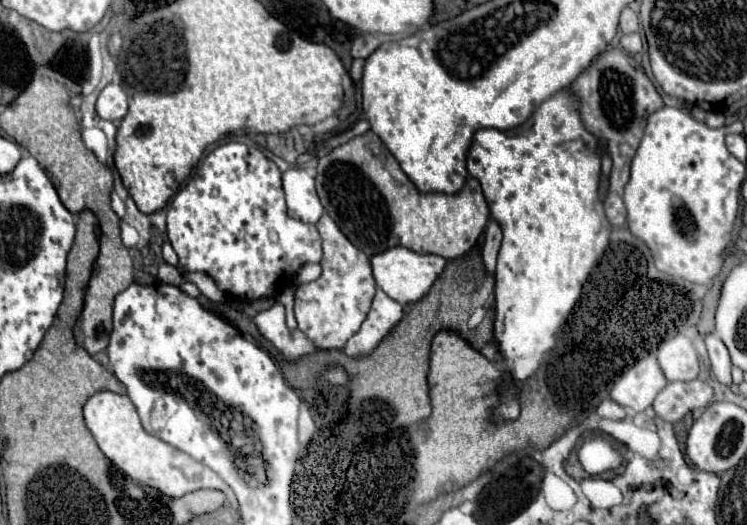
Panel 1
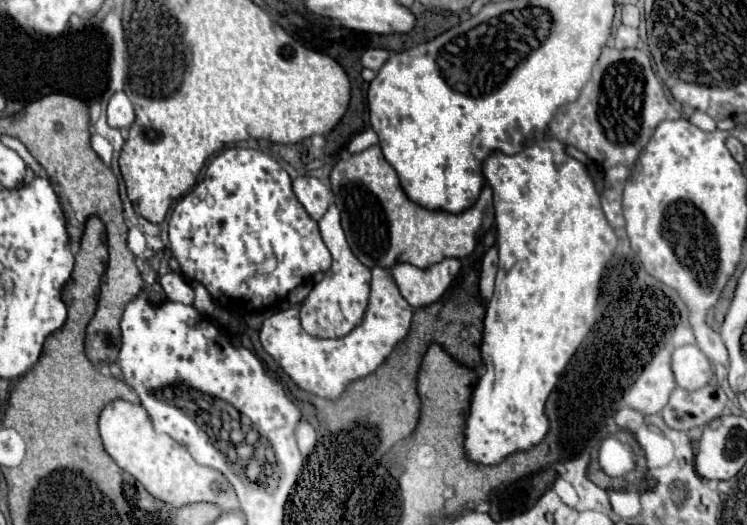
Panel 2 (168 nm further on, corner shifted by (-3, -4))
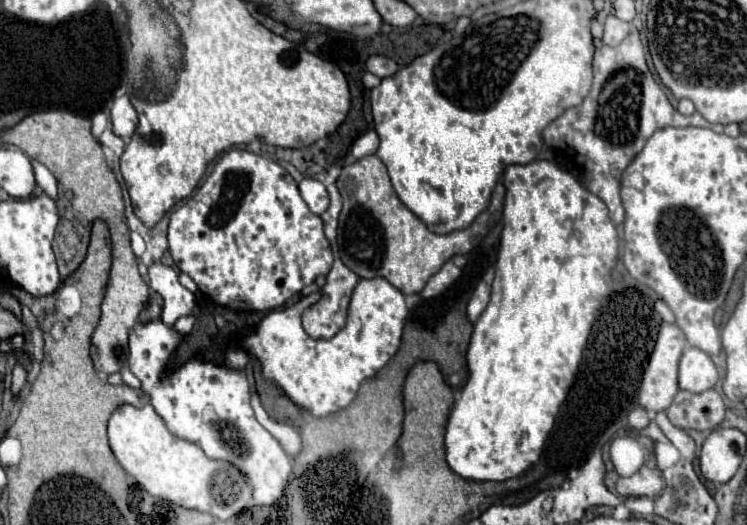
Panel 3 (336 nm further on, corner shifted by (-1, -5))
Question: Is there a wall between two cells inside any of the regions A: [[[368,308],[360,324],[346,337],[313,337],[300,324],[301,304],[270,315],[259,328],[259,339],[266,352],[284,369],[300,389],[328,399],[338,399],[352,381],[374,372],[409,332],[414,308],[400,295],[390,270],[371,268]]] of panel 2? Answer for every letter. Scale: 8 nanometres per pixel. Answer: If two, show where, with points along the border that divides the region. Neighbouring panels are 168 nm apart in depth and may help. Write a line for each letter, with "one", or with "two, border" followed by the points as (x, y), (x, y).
A: one

